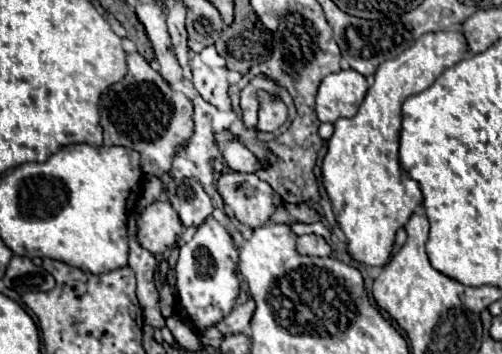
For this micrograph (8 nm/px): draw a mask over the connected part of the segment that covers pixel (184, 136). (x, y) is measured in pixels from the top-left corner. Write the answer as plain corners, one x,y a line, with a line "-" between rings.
137,52
127,54
127,66
127,76
109,86
99,102
105,146
125,146
139,152
143,174
161,178
171,172
175,154
187,146
195,132
193,104
183,92
173,90

